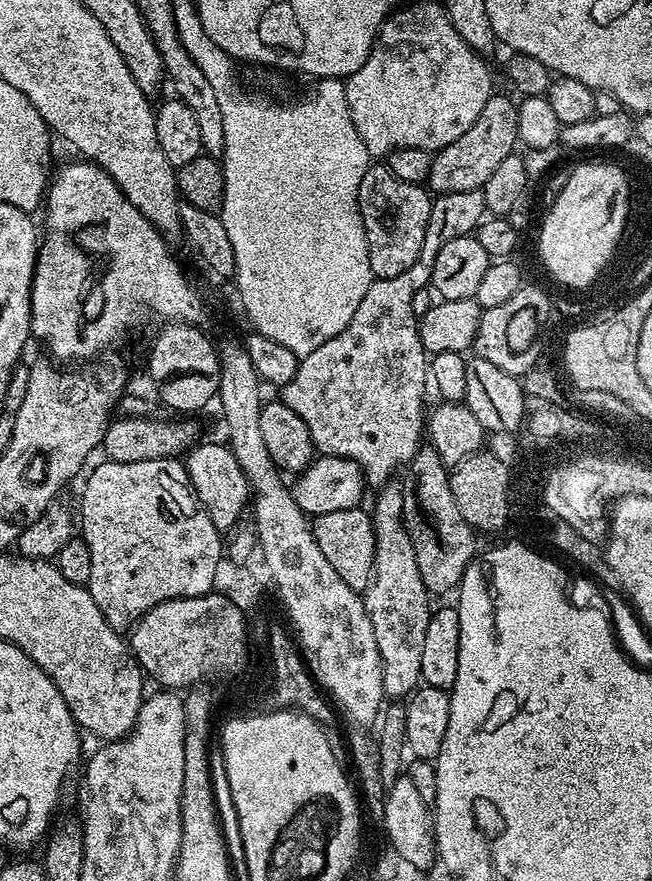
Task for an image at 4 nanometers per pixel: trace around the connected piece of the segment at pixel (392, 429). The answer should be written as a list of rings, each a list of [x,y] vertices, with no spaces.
[[[481,189],[439,193],[432,201],[426,238],[414,266],[394,278],[373,279],[358,310],[354,310],[354,318],[350,318],[350,326],[346,326],[342,334],[330,338],[330,342],[322,342],[318,350],[302,357],[296,365],[294,378],[290,378],[290,382],[279,389],[279,399],[306,422],[313,449],[321,456],[350,458],[358,462],[369,489],[383,488],[403,464],[404,467],[411,465],[416,452],[422,447],[422,437],[426,432],[424,387],[430,384],[430,356],[422,346],[420,325],[412,307],[414,294],[431,285],[434,258],[438,258],[438,250],[442,250],[450,238],[475,233],[476,225],[485,216]]]

